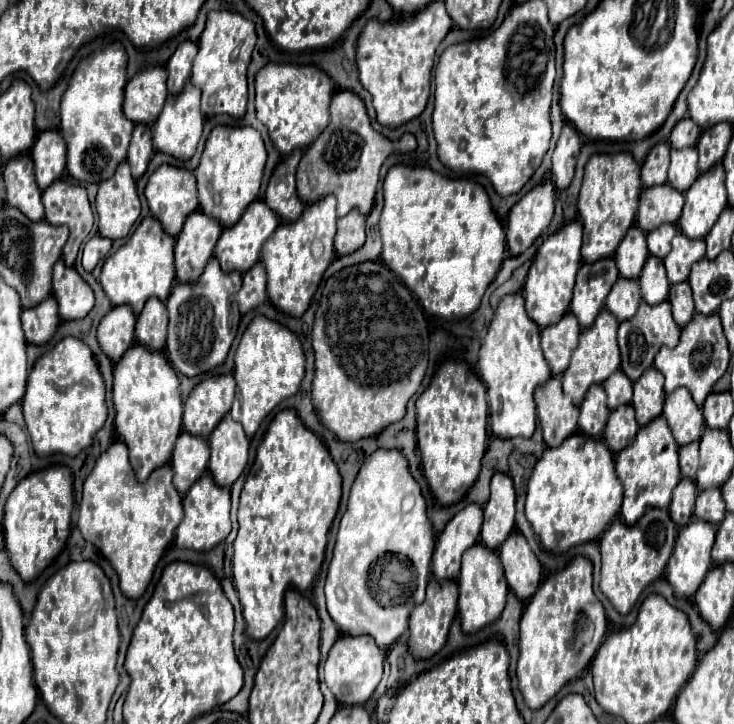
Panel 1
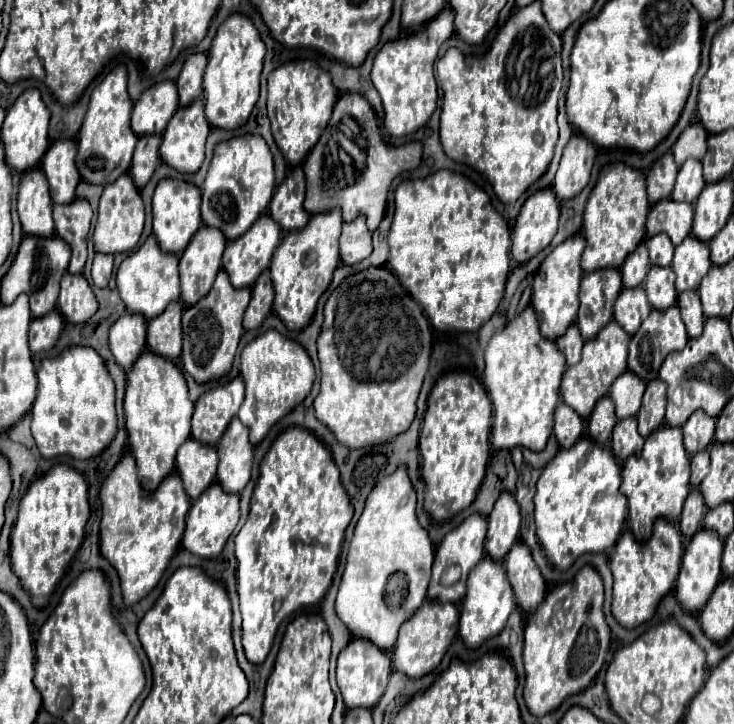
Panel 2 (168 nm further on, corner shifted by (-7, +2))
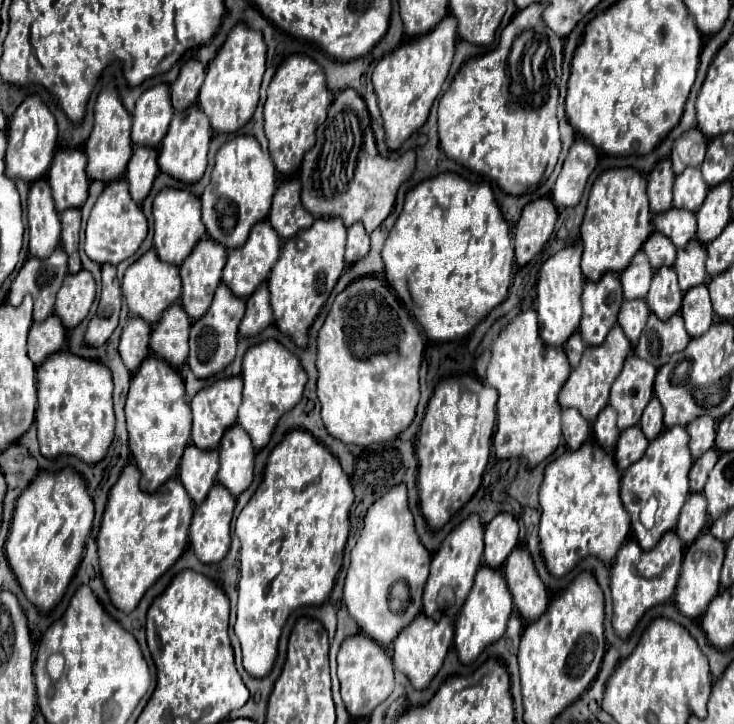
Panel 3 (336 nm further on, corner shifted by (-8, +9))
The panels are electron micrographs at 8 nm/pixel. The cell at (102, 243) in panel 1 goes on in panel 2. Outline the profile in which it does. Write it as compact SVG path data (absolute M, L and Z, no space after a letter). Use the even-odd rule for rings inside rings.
M100 252L96 254L94 264L92 264L92 280L98 288L108 286L108 280L112 274L112 262L114 262L112 254L100 254Z

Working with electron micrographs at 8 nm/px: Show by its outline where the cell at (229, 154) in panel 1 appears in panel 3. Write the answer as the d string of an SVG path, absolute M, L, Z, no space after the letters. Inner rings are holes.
M239 135L217 151L215 167L211 173L211 183L201 195L203 223L207 235L227 249L241 247L249 237L253 223L267 219L269 203L273 201L273 191L277 189L277 177L273 159L265 153L253 135Z

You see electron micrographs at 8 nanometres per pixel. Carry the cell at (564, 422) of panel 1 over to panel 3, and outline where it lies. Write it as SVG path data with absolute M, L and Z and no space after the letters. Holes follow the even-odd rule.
M563 409L561 427L563 427L563 439L565 439L567 447L573 451L577 447L581 447L581 443L585 443L591 433L589 421L583 419L577 409Z

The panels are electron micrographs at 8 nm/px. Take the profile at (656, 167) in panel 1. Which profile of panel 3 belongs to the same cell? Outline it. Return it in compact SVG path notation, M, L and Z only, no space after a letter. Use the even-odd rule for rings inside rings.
M663 159L655 165L655 169L647 175L647 195L649 195L649 205L651 205L651 213L657 215L661 211L669 211L673 205L673 197L671 197L671 189L673 189L673 167L669 159Z

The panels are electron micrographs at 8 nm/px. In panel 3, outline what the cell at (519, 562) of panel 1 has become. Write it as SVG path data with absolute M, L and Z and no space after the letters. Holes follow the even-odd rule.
M513 549L503 565L503 575L521 619L527 623L539 619L549 605L549 597L543 581L537 575L529 551Z

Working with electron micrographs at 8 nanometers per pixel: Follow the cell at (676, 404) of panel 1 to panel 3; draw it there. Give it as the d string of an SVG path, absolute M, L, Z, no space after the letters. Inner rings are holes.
M709 415L697 417L693 423L687 425L687 433L691 455L693 459L699 459L715 443L715 419L709 419Z

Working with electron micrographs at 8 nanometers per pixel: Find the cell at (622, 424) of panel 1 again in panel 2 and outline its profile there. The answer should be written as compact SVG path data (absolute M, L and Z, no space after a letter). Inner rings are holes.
M624 418L618 420L612 432L612 452L620 462L624 462L628 456L638 454L644 446L644 438L638 432L638 422L636 418Z

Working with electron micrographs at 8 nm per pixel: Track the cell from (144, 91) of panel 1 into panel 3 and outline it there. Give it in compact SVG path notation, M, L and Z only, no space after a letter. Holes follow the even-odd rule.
M155 85L147 89L133 111L133 143L145 147L159 147L165 131L169 129L173 107L169 103L169 87Z

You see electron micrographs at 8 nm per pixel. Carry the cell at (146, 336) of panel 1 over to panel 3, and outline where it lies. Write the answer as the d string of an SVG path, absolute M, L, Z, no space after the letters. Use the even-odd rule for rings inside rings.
M171 305L151 333L151 351L175 369L179 369L189 355L189 323L191 319L185 309Z

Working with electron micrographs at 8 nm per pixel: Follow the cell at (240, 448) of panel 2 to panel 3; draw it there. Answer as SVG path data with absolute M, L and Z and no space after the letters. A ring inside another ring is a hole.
M233 425L221 439L219 455L221 455L221 467L217 473L217 481L233 497L239 497L245 489L249 489L253 481L255 449L251 445L249 435L245 435L241 427Z

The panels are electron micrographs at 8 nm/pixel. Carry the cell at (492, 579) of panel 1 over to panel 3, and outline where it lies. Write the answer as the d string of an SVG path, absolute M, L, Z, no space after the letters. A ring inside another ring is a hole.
M483 565L477 571L477 575L475 575L473 589L467 595L465 605L461 607L461 615L455 621L453 645L457 649L457 657L459 657L459 661L463 665L471 663L487 645L499 641L505 635L511 611L513 611L513 599L509 595L509 589L507 589L507 583L503 579L503 573Z

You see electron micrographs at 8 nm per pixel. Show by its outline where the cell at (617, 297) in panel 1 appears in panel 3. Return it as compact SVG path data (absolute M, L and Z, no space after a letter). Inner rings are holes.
M633 299L633 301L623 301L621 311L619 311L619 327L623 329L625 337L631 343L631 349L635 349L637 339L647 323L647 317L651 315L647 303L643 299Z

